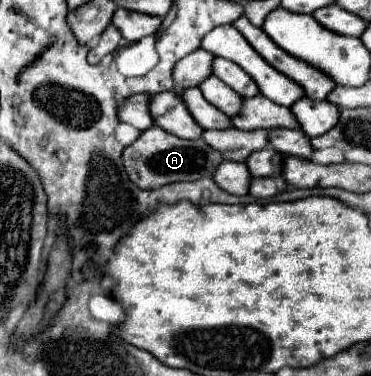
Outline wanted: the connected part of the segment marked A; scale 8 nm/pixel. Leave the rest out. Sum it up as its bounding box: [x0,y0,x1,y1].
[123,125,223,189]

